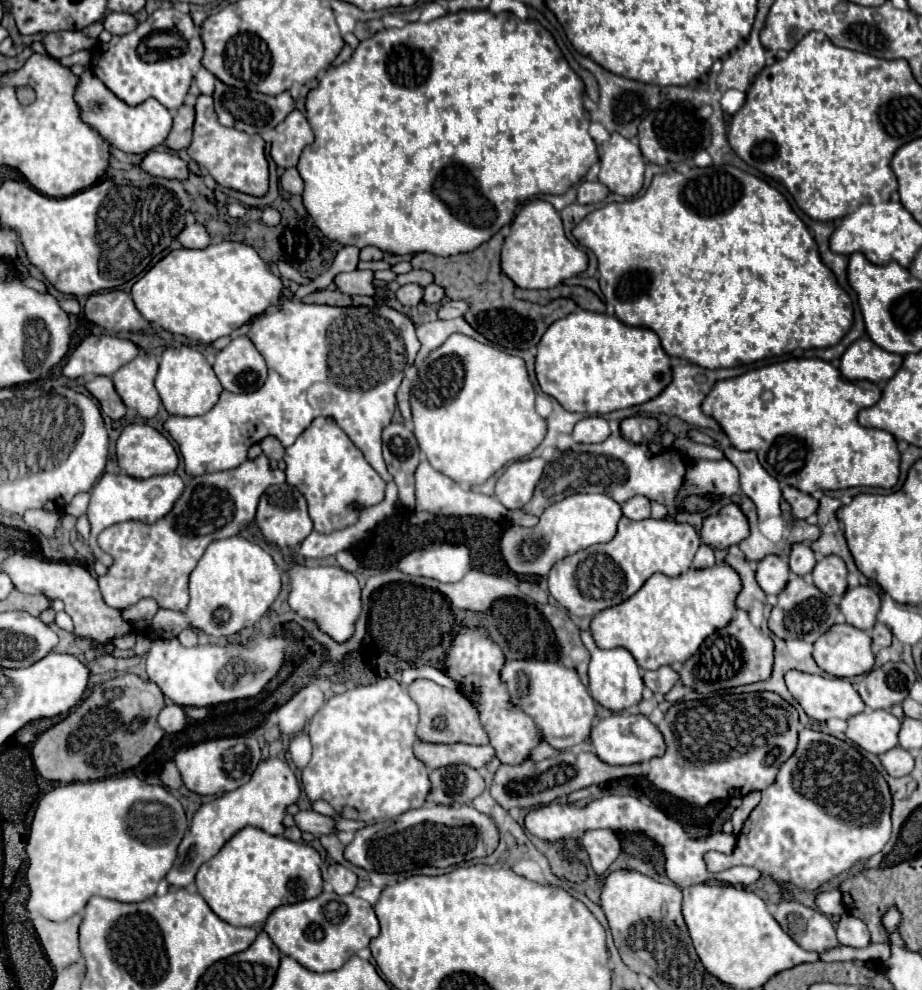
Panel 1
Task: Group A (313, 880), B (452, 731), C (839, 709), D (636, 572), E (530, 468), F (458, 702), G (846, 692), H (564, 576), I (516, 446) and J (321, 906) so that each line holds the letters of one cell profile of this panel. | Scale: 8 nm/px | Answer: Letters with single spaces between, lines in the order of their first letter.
A
B F
C G
D H
E
I
J

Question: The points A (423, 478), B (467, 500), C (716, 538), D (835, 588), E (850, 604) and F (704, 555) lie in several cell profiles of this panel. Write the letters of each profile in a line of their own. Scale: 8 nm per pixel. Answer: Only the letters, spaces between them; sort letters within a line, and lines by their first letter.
A B
C
D
E
F

